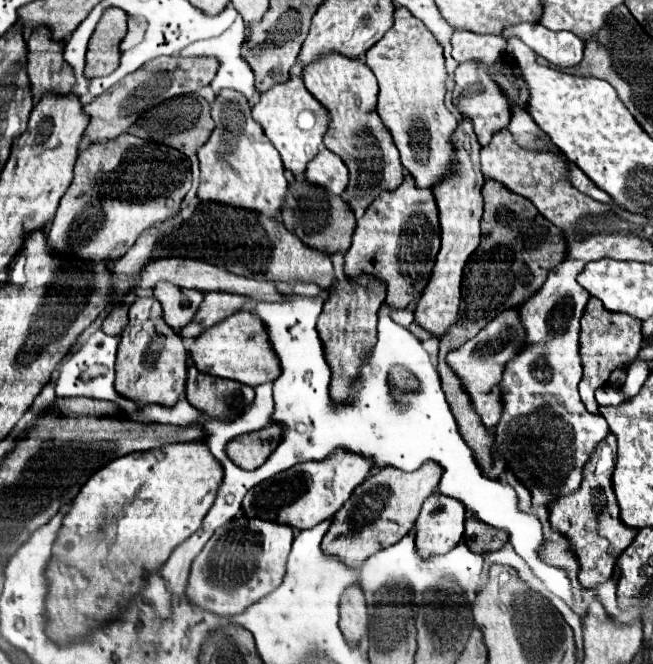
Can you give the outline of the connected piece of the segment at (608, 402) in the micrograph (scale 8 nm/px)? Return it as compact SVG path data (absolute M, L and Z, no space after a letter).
M604 386L604 388L599 388L598 392L596 392L596 401L598 404L600 402L602 406L617 406L617 404L621 404L623 400L625 400L625 396L623 396L620 387Z

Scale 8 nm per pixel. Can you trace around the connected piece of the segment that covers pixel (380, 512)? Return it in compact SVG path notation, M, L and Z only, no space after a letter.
M433 462L423 464L415 472L403 472L397 468L375 470L365 484L359 484L353 490L353 496L333 516L331 528L321 542L321 550L325 550L325 556L337 556L345 564L351 564L351 568L361 566L369 556L381 548L393 546L413 530L421 504L427 500L427 496L437 492L439 478L441 468Z

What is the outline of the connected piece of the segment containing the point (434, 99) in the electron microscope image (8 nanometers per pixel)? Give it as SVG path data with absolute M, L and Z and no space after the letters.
M397 8L393 14L391 30L377 42L377 46L365 54L365 64L379 82L377 114L393 136L393 142L401 154L401 164L413 176L417 188L435 188L437 182L445 180L445 174L449 176L449 170L453 170L453 132L457 128L457 118L445 108L443 102L447 72L441 46L429 28L421 24L421 20L409 14L407 8Z

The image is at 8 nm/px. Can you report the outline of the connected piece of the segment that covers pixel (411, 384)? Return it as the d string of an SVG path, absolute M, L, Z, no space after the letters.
M393 368L393 372L389 372L389 384L393 384L393 390L397 392L405 392L405 390L417 390L417 378L403 368Z

